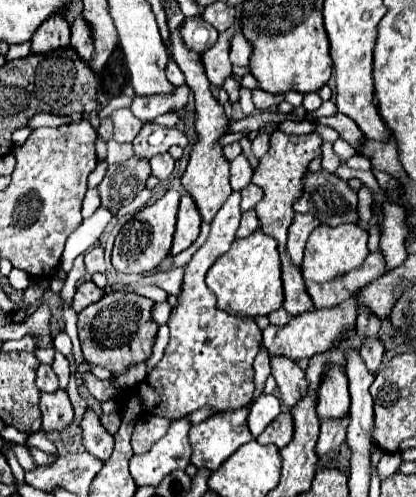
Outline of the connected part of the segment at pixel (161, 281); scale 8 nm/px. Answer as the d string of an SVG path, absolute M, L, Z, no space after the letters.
M186 265L176 267L176 269L170 269L170 271L166 271L166 273L152 273L152 275L148 275L150 283L144 283L144 285L162 287L162 289L166 289L170 295L176 295L176 297L178 297L178 293L180 293L180 283L184 281L184 267L186 267Z

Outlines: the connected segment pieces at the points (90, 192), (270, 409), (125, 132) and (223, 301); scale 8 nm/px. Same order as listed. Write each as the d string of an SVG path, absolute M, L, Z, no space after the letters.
M97 188L88 189L82 203L81 214L83 219L92 215L100 206L101 200Z
M260 395L256 403L250 405L248 415L248 427L254 437L258 437L270 421L274 421L280 415L280 399L276 395Z
M118 109L112 113L112 121L114 121L114 139L118 143L126 143L126 141L134 141L134 137L138 135L138 131L142 129L142 121L136 119L132 115L132 111L126 109Z
M260 227L244 237L234 239L228 253L224 253L206 273L206 285L216 295L216 307L236 315L236 317L256 317L268 315L282 307L284 301L284 287L280 279L280 255L276 247L276 239L264 235Z

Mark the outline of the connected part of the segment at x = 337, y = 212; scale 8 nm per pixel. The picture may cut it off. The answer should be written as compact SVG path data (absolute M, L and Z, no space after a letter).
M306 173L304 179L304 195L294 203L296 213L316 215L320 223L328 223L332 227L342 223L356 223L358 221L358 193L348 185L348 181L340 179L334 173Z

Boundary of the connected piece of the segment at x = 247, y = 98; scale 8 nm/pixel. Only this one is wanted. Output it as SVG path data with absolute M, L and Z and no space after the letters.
M240 87L239 101L241 104L242 111L246 116L249 116L254 112L255 106L252 102L252 94L250 89Z

